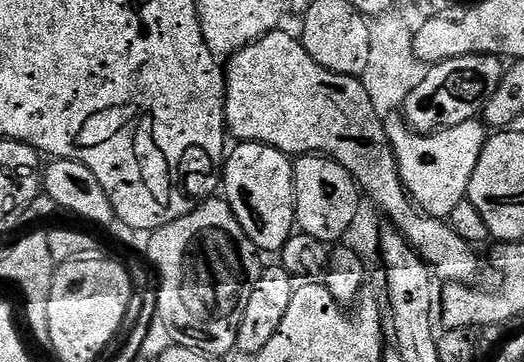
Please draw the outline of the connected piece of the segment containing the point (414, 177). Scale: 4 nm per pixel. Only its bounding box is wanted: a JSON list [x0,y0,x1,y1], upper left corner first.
[386,114,489,220]

